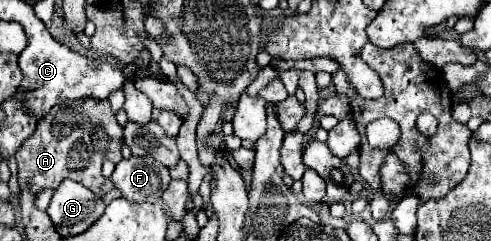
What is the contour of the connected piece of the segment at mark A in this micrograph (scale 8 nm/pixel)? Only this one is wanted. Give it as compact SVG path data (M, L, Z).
M84 98L84 102L62 102L56 104L36 126L36 132L24 140L24 146L16 152L18 162L18 184L30 184L36 194L42 188L58 188L64 178L84 184L94 194L104 196L114 188L110 178L102 176L102 162L112 160L118 164L122 160L122 126L118 124L110 102L96 102L94 98Z

